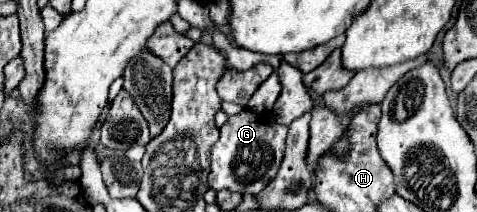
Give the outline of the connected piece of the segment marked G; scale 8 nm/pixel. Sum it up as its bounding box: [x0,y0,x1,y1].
[209,108,287,194]

